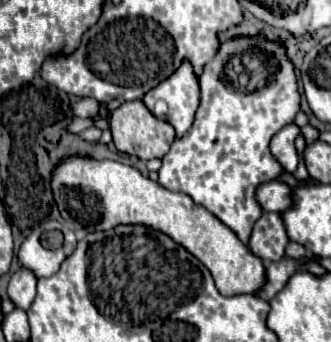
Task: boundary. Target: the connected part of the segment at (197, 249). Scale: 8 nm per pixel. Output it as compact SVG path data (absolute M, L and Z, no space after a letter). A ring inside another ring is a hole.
M69 156L63 158L51 172L51 192L67 188L67 184L79 184L83 192L99 196L99 212L91 208L93 216L79 216L79 230L111 230L119 224L143 224L147 228L159 230L181 244L197 260L201 260L211 272L219 292L223 296L233 294L253 294L263 286L263 262L253 256L243 242L229 230L221 220L217 220L203 206L195 204L183 192L171 192L159 182L141 174L137 168L121 164L117 160L97 160L91 156Z

